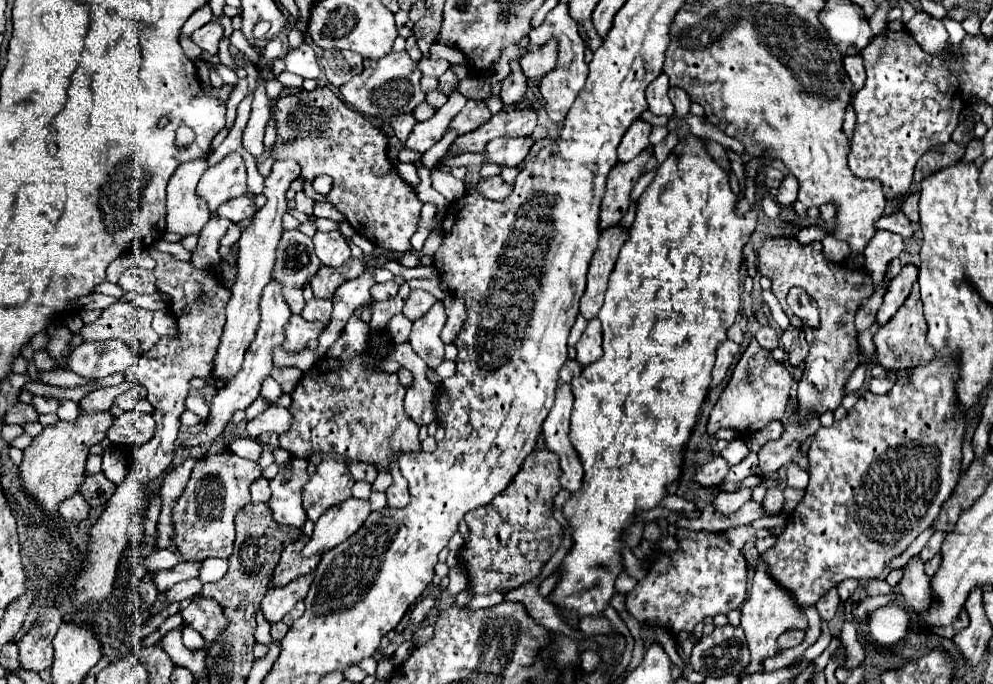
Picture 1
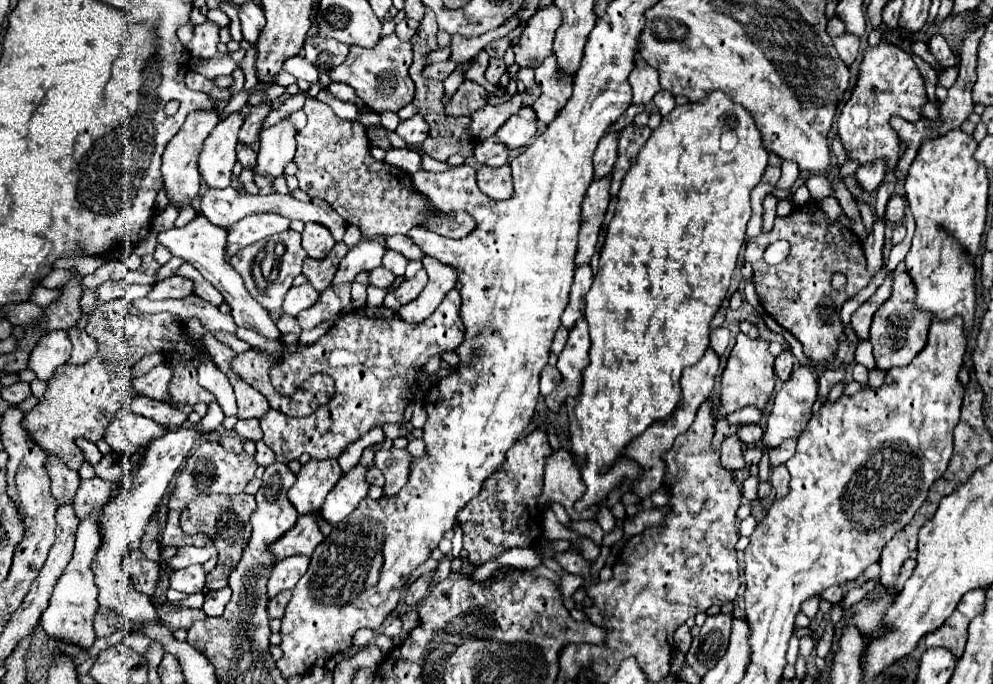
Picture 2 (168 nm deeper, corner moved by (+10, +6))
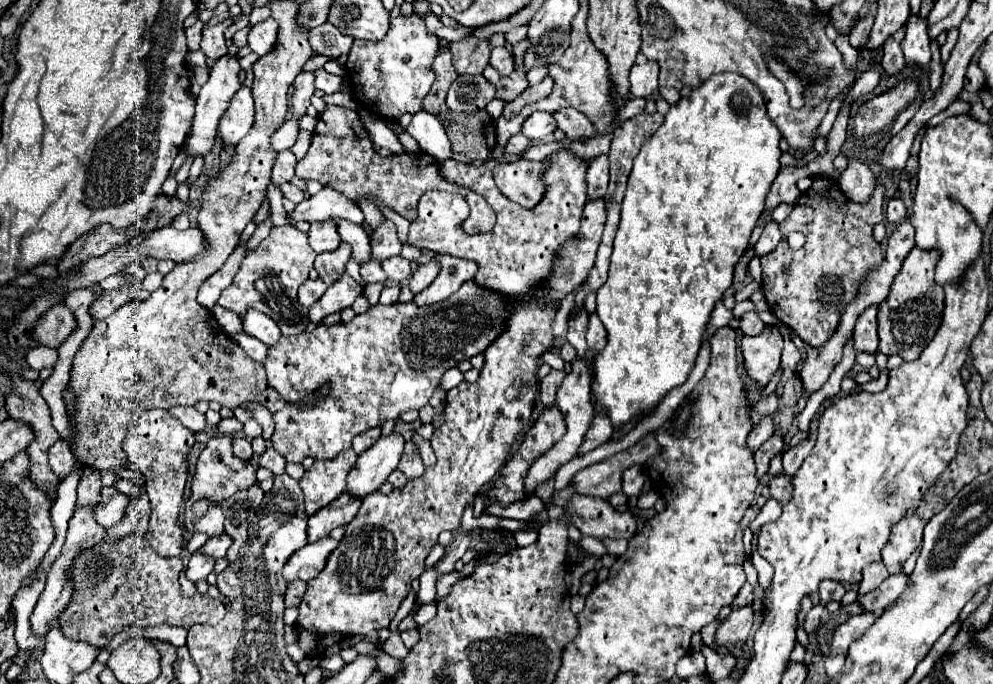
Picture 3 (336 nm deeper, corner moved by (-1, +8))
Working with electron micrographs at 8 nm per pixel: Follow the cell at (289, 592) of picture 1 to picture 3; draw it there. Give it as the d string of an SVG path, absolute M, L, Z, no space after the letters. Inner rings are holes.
M324 537L320 541L308 543L306 547L298 549L288 563L284 565L284 577L288 583L300 579L300 581L310 581L314 579L326 565L330 553L338 547L338 541L332 537Z

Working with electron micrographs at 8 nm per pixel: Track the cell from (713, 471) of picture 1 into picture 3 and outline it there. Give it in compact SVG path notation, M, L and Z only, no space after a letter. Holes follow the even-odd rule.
M768 415L762 417L748 435L747 443L752 452L755 453L770 435L774 435L774 419Z

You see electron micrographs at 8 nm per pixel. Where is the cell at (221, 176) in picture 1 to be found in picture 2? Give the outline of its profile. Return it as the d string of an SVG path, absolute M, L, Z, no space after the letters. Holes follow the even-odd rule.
M239 113L229 115L219 121L209 139L205 139L205 147L199 155L199 173L207 187L229 187L231 171L237 161L235 143L241 129L243 117Z

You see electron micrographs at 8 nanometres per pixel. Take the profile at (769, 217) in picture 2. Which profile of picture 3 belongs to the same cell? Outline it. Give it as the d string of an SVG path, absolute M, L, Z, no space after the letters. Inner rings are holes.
M768 223L764 229L762 229L762 235L758 239L758 243L754 245L754 257L764 257L768 255L774 245L778 245L780 241L780 231L778 231L778 223Z

